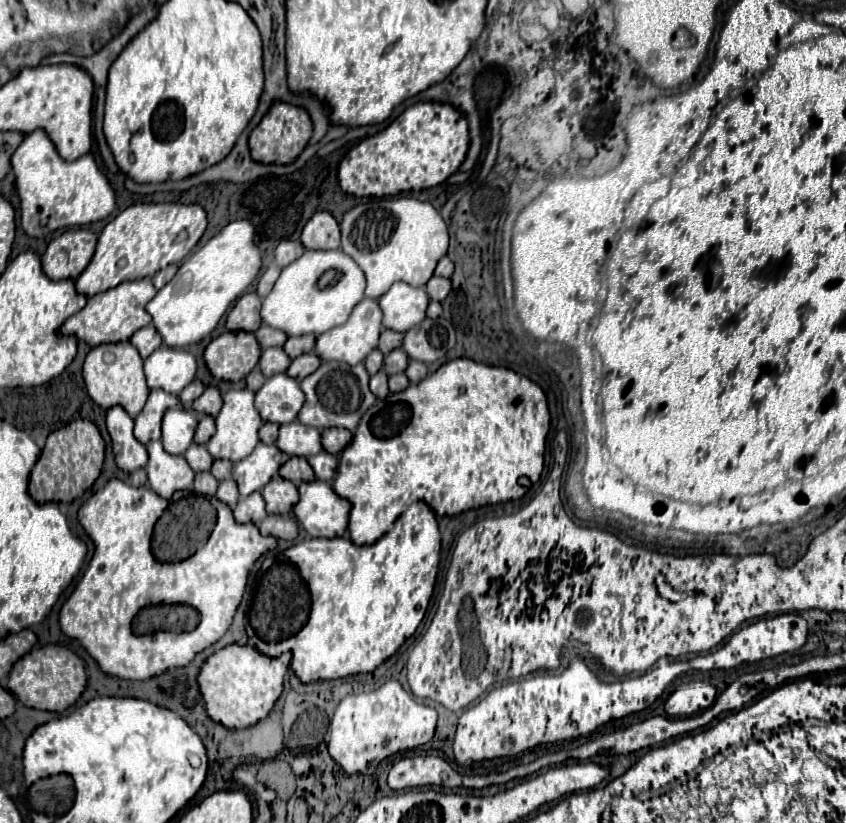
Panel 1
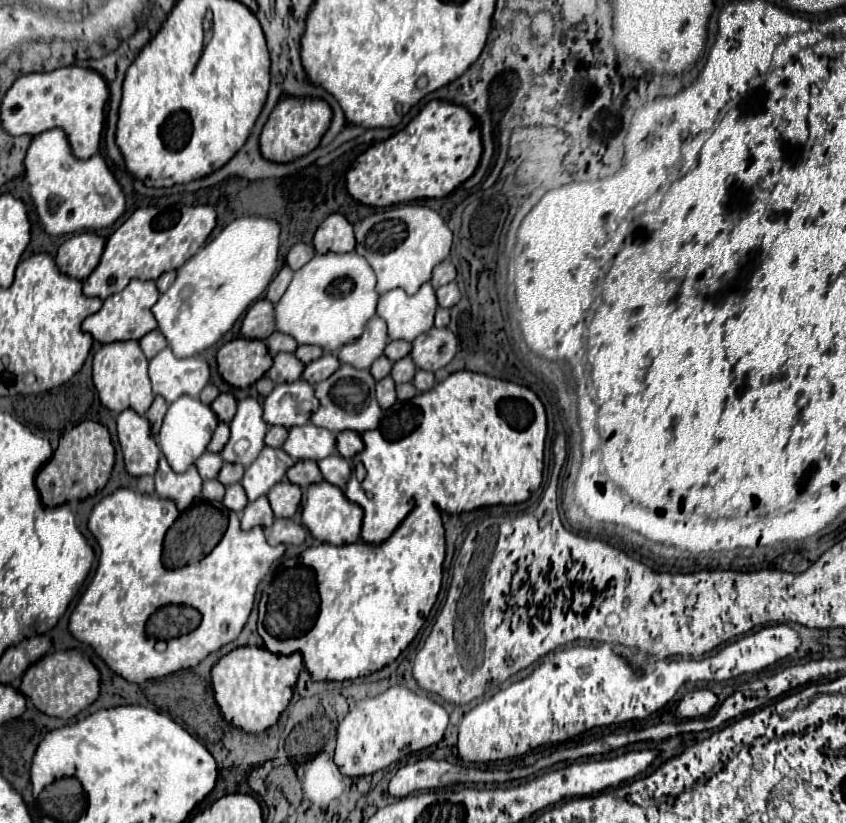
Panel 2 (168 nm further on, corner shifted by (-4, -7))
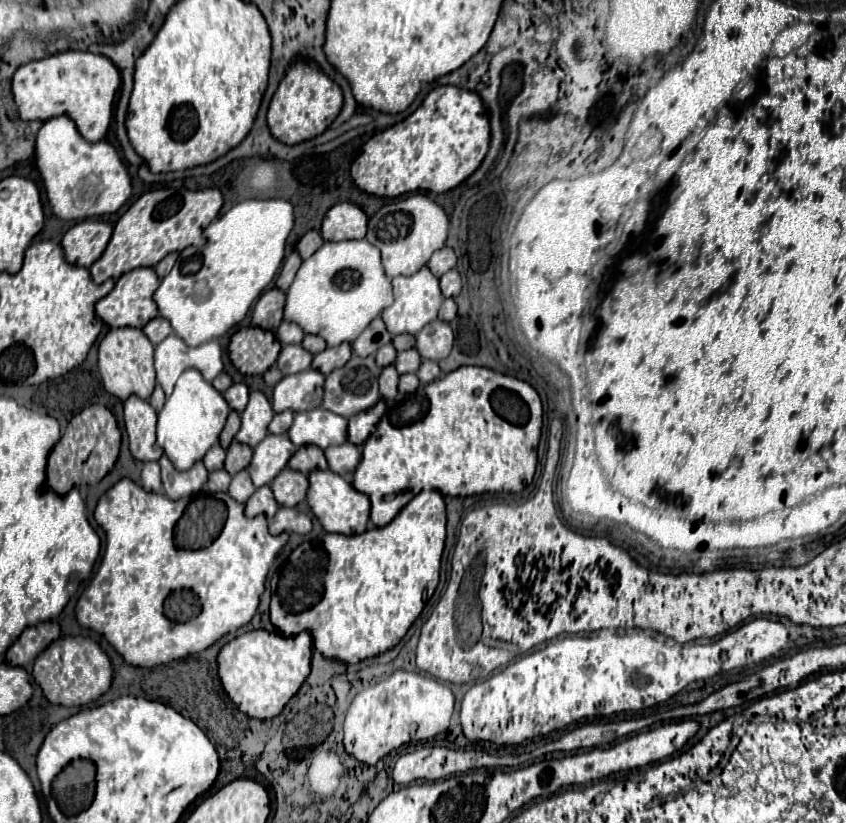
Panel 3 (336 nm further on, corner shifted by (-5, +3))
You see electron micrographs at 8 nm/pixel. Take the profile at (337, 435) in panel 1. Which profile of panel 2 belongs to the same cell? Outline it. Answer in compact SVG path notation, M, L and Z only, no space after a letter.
M342 431L342 433L336 435L336 451L344 459L352 459L362 449L364 449L364 443L362 443L360 433L356 433L356 431Z

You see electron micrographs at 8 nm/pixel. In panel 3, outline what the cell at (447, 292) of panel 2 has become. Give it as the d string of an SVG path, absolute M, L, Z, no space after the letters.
M455 269L447 271L441 277L441 291L443 291L443 297L457 297L461 293L461 277Z

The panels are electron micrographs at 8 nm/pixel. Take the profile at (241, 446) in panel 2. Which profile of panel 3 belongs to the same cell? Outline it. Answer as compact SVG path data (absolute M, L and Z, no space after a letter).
M251 391L249 405L241 413L241 429L235 439L249 447L257 447L267 435L267 425L273 419L273 415L275 411L267 397L261 391Z

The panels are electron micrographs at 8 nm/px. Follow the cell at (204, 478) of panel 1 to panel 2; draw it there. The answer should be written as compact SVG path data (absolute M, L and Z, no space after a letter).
M210 479L210 481L204 481L202 485L202 497L206 501L222 501L224 497L224 485L218 481L218 479Z

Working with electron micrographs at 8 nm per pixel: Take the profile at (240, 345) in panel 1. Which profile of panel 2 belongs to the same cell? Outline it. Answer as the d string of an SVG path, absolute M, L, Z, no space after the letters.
M232 339L220 347L216 363L226 383L244 389L264 377L272 365L272 355L264 341Z

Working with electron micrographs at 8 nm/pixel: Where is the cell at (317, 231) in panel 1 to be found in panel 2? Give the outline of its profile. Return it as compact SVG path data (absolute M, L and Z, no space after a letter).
M336 213L320 223L312 243L318 253L348 253L354 251L354 229L344 219L344 215Z

